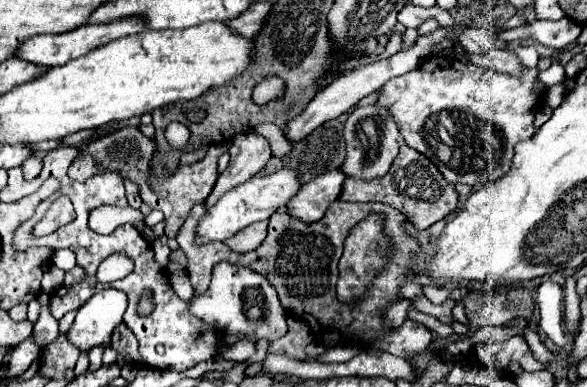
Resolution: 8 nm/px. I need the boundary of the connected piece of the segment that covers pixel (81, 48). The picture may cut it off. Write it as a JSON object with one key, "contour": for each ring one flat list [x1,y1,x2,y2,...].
{"contour":[[132,17,132,19,120,19,116,23,106,23,106,25,86,25,86,27,78,27,74,31,66,31,66,33,60,33,60,35,36,35,34,39,24,41,24,47,20,47,20,53,16,53,16,57,24,59,28,63,34,63,34,65,42,65,42,67,64,65,70,59,86,55,88,51,108,43,110,39,114,41,114,39,120,39,120,37,126,37,126,35,140,33,144,29,146,29,144,23,136,17]]}

